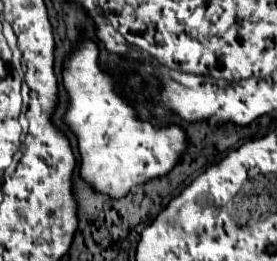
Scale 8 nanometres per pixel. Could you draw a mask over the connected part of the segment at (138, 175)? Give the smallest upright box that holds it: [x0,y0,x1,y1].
[63,39,187,199]

